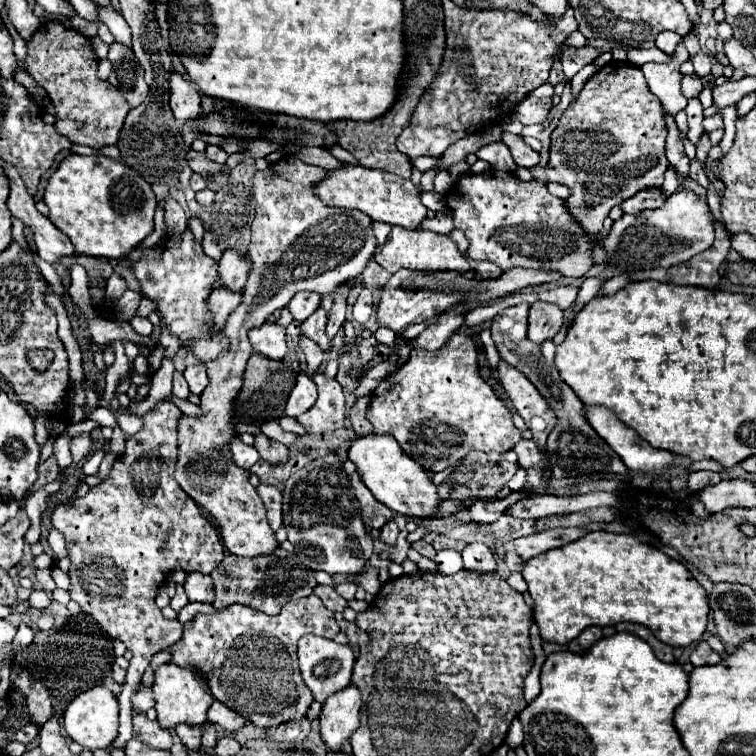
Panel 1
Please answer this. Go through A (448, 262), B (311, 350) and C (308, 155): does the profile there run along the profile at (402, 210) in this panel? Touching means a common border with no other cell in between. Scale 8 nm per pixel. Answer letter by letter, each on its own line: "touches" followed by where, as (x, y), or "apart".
A: touches (405, 227)
B: apart
C: touches (336, 168)

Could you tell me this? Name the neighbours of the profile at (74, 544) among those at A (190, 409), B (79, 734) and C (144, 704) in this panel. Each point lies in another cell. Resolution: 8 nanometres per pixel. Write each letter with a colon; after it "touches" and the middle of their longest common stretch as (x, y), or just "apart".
A: touches (176, 405)
B: touches (117, 720)
C: touches (131, 697)

